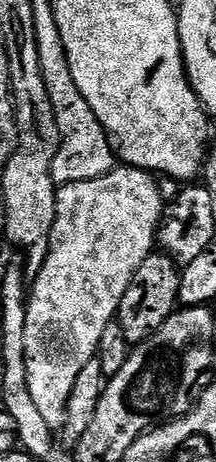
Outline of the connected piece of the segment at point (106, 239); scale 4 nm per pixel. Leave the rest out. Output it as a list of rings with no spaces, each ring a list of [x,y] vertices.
[[[115,167],[99,179],[58,188],[47,259],[39,275],[32,278],[27,293],[24,332],[27,388],[36,410],[54,431],[60,430],[65,422],[67,399],[71,399],[71,387],[75,387],[79,371],[95,360],[103,330],[116,318],[119,303],[123,303],[123,295],[127,295],[135,271],[139,271],[141,264],[154,252],[163,220],[163,201],[161,205],[161,189],[157,181],[154,174],[146,173],[144,169]]]

